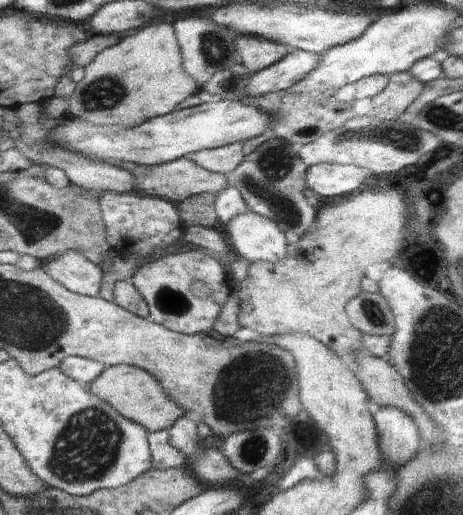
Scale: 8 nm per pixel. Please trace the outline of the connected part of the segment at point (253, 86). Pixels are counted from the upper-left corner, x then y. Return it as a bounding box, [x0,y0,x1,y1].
[246,50,320,96]

